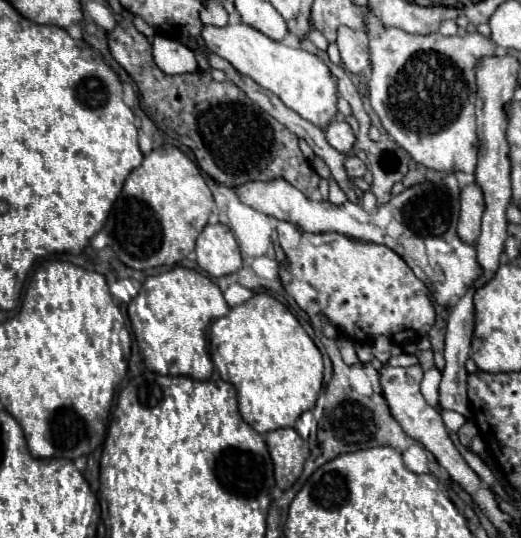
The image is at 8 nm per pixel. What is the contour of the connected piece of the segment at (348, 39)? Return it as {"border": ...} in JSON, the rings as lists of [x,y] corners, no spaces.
{"border":[[[338,27],[336,43],[340,49],[340,57],[350,73],[364,73],[370,67],[366,33],[354,31],[350,27]]]}

